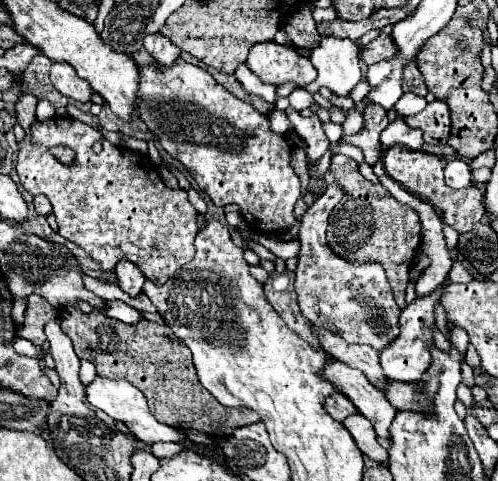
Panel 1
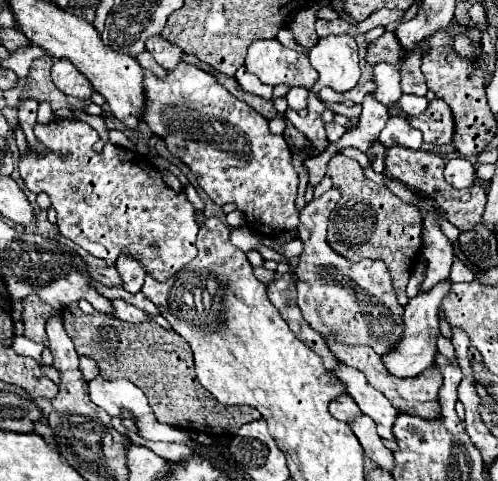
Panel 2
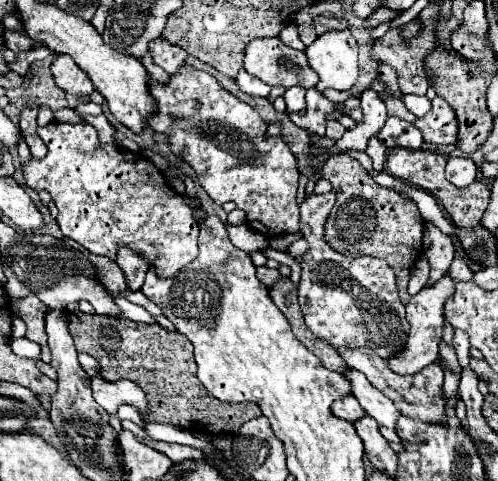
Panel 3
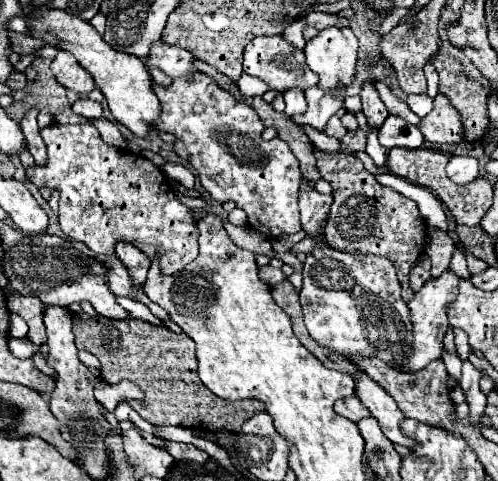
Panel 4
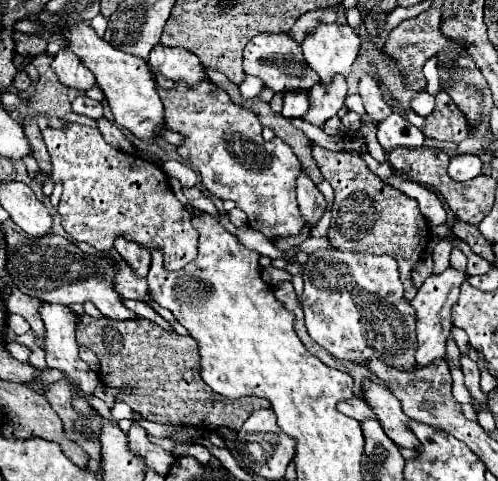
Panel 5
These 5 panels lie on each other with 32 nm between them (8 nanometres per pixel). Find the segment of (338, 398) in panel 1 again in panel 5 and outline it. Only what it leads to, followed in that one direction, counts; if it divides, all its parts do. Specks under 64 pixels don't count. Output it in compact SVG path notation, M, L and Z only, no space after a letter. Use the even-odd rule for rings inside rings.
M352 396L350 400L340 402L336 408L338 408L338 412L342 412L344 416L350 416L350 418L354 418L354 420L374 418L374 412L366 406L366 402L362 402L362 400L356 398L356 396Z

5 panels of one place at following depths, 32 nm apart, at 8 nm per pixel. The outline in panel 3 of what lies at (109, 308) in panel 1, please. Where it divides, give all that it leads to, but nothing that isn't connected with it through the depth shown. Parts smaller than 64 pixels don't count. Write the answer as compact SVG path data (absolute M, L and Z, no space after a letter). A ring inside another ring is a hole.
M114 298L114 304L120 308L120 318L132 320L132 322L156 322L152 314L148 314L142 306L128 302L126 298Z

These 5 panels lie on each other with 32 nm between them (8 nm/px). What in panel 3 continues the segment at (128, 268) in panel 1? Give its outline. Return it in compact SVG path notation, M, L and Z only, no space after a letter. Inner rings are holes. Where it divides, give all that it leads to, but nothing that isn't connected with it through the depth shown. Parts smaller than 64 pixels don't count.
M122 246L118 250L118 258L116 258L120 270L124 272L126 278L126 286L130 292L136 292L142 288L144 284L144 276L148 272L148 264L144 262L144 258L140 258L136 252L132 252L130 248Z

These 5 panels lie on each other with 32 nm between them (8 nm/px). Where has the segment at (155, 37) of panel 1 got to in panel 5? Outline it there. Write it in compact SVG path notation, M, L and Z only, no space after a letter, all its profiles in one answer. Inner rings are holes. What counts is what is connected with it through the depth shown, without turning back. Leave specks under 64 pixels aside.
M156 44L156 48L152 48L150 52L148 64L152 70L164 74L174 82L180 80L186 84L198 84L206 76L200 66L200 60L184 48L170 48Z

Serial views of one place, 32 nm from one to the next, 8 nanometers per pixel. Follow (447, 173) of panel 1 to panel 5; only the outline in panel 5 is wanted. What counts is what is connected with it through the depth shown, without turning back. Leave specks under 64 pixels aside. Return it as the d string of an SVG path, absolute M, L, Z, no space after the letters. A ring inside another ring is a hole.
M464 154L464 156L452 156L448 164L448 176L456 182L468 182L474 176L482 172L482 162L478 156Z

